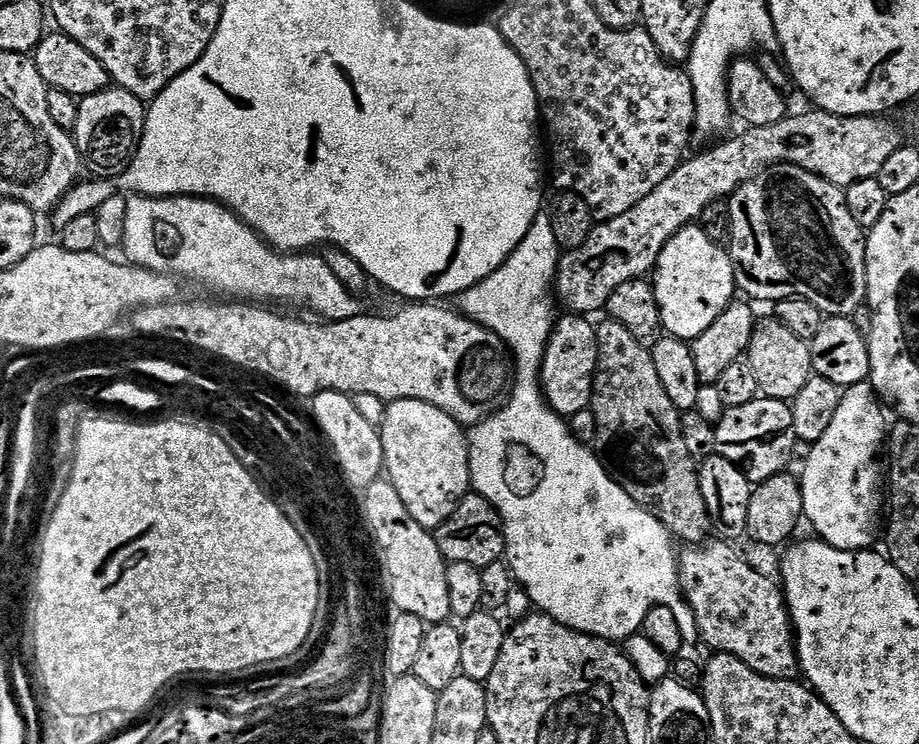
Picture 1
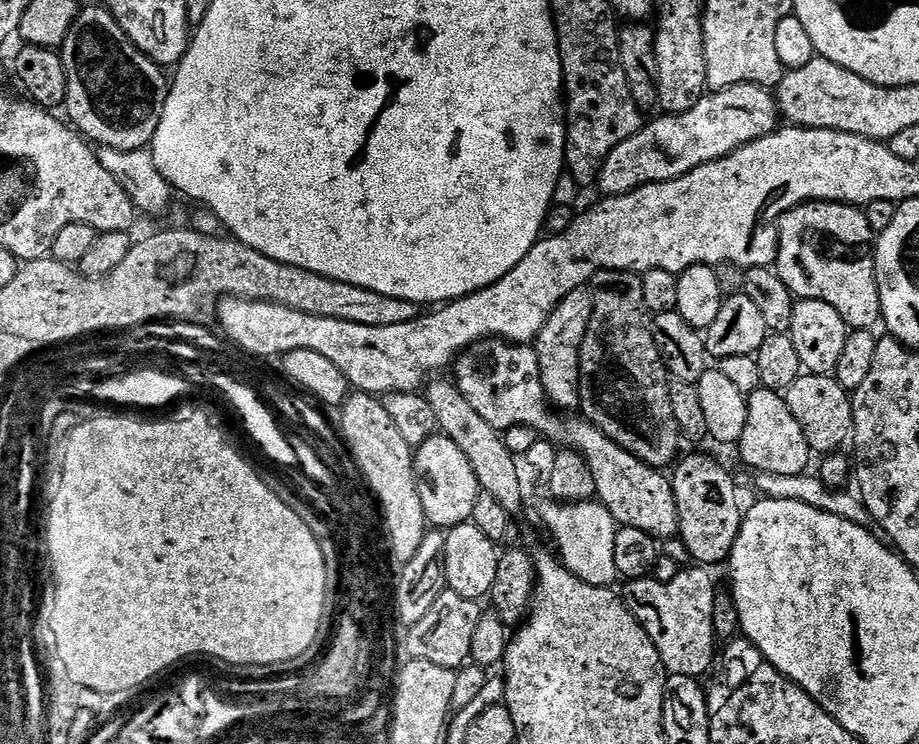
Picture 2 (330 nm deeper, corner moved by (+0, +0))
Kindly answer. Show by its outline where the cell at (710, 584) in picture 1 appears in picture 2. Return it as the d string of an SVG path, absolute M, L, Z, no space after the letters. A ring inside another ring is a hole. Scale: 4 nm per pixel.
M499 338L480 340L457 356L455 372L457 390L490 426L501 430L530 428L561 449L575 449L583 455L594 474L599 503L615 518L617 525L637 528L660 542L679 533L678 506L674 502L671 479L661 469L651 468L634 458L634 454L622 450L618 442L606 438L583 415L557 411L544 393L535 347Z

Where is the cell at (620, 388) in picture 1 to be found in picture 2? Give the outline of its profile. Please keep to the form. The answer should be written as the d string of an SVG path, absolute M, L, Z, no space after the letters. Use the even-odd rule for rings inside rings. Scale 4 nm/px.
M601 270L592 275L590 291L592 293L592 313L590 314L590 322L586 330L586 338L582 338L582 346L580 347L579 411L582 413L584 419L589 420L598 430L602 430L602 434L606 438L618 442L618 446L622 446L622 450L634 454L634 458L646 462L651 468L667 469L667 464L669 466L675 465L678 457L681 455L680 444L682 445L682 437L678 430L678 422L674 422L674 410L670 407L670 377L668 375L668 368L664 364L662 354L654 342L654 334L652 333L654 316L653 313L648 311L646 298L642 298L642 282L640 281L640 276L634 272L606 272Z

